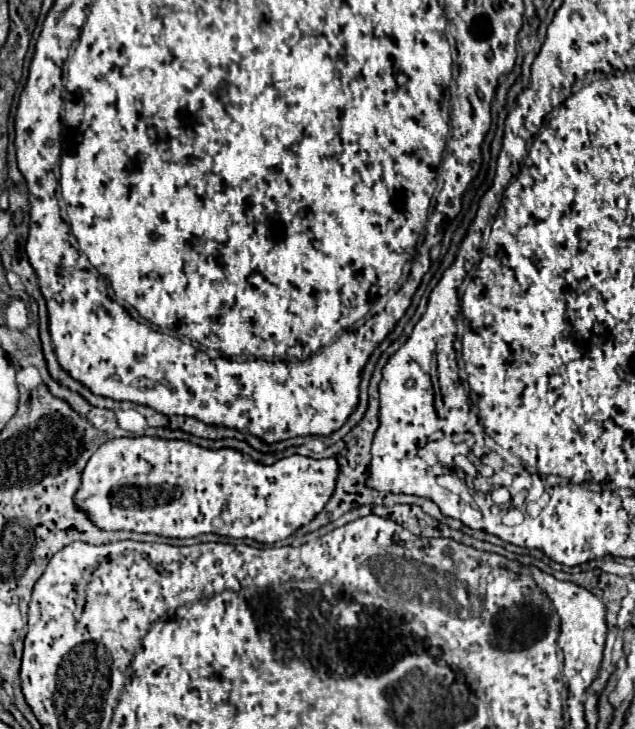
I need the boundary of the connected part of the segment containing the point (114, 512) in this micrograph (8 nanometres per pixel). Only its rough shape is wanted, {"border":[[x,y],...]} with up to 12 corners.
{"border":[[104,442],[74,506],[100,530],[286,540],[334,458]]}

